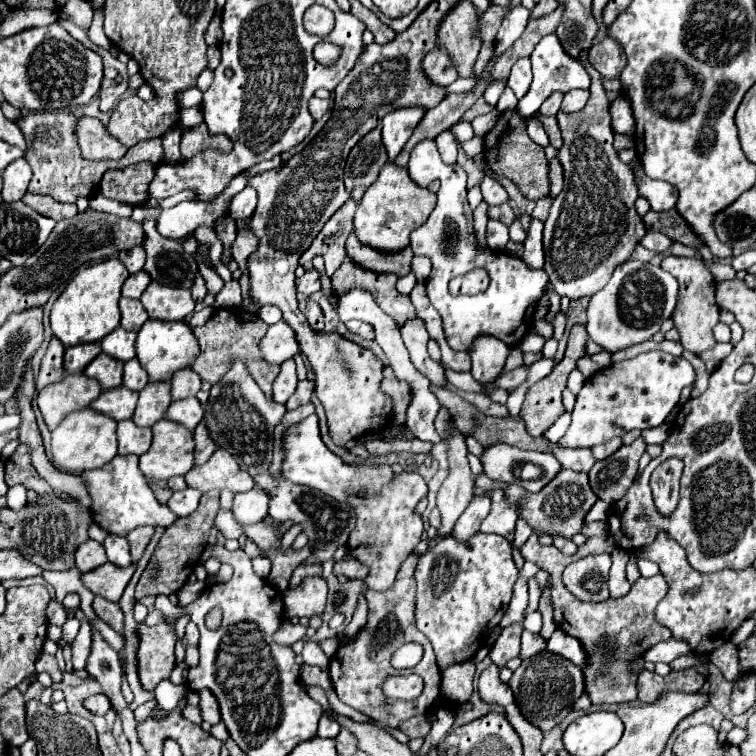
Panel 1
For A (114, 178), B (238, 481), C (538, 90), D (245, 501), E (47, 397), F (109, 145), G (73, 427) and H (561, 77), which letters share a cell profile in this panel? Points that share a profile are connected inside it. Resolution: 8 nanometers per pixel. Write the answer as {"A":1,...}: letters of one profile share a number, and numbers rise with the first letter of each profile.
{"A":1,"B":2,"C":3,"D":4,"E":5,"F":6,"G":7,"H":3}

